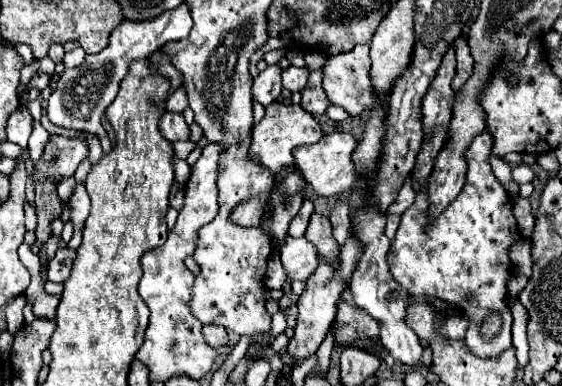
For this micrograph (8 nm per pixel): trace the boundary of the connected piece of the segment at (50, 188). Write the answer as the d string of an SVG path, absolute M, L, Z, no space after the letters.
M39 184L39 192L35 192L37 198L37 240L45 242L51 234L51 220L61 216L63 202L57 196L57 186L55 184Z

